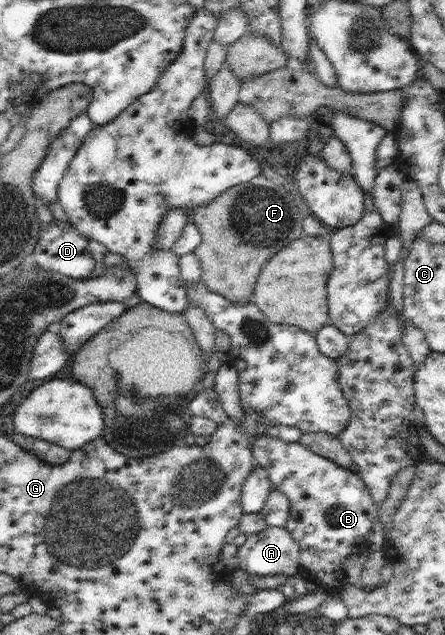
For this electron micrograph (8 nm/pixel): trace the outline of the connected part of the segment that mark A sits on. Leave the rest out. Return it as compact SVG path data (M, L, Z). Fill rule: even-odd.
M267 526L265 530L250 534L238 547L238 567L254 575L295 575L302 572L299 545L292 539L286 526Z

